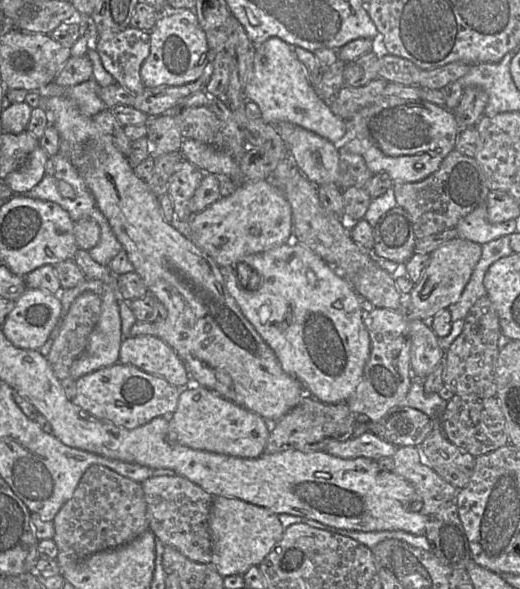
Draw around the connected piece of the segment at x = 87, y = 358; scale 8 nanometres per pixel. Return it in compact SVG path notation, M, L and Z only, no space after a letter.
M112 275L110 282L104 283L101 299L101 314L89 336L87 348L70 367L70 377L73 379L119 362L120 345L123 340L119 310L119 302L122 299L116 275Z

